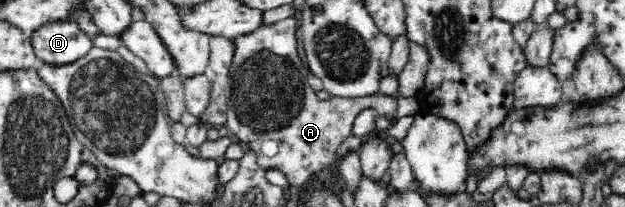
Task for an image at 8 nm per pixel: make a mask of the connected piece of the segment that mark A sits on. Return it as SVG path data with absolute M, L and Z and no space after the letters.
M287 17L233 39L226 112L229 135L257 154L263 170L280 170L296 187L307 184L317 171L337 161L337 150L352 134L354 118L361 110L373 107L379 115L395 115L395 96L416 97L431 66L429 49L410 41L409 64L395 75L388 89L370 97L329 96L319 100L307 79L309 69L305 68L297 50L298 33L297 20Z

